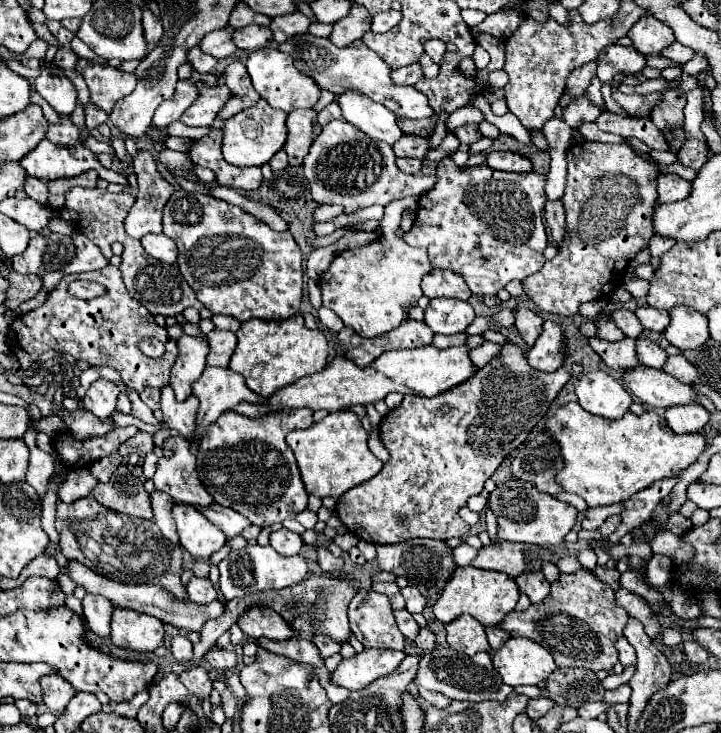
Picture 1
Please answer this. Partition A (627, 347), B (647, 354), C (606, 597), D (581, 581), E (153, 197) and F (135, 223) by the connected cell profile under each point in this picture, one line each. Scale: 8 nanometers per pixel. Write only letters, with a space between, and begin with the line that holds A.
A
B
C D
E F

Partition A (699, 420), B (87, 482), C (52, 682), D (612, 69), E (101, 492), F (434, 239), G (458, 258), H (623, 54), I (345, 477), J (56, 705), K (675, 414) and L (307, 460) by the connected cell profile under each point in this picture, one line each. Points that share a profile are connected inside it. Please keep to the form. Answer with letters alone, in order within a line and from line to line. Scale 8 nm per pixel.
A K
B
C J
D H
E
F G
I L

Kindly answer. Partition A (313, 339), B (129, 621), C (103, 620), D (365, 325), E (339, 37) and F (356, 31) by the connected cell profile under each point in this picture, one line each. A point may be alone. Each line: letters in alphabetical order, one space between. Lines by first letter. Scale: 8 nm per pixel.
A
B
C
D
E F

